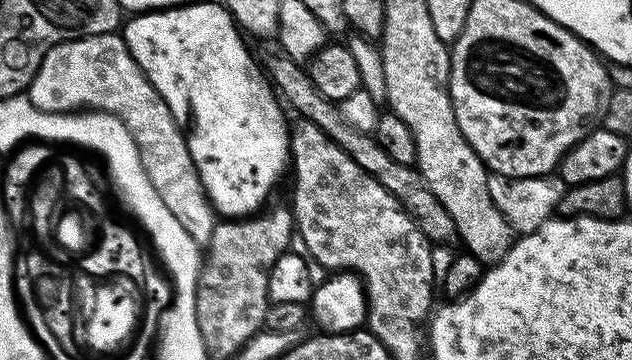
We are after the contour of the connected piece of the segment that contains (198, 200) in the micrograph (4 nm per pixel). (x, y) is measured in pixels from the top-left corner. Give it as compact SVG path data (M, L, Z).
M108 34L85 40L66 40L56 48L50 48L43 55L43 65L37 70L29 89L29 99L33 106L43 112L65 112L72 110L98 110L115 116L128 128L135 147L139 149L145 174L161 200L165 202L170 213L181 222L190 236L200 246L205 246L213 234L217 223L217 213L211 207L201 178L197 174L197 166L189 154L189 146L184 129L173 118L169 106L157 94L157 90L147 81L147 75L137 66L136 60L129 54L128 46L122 35Z

